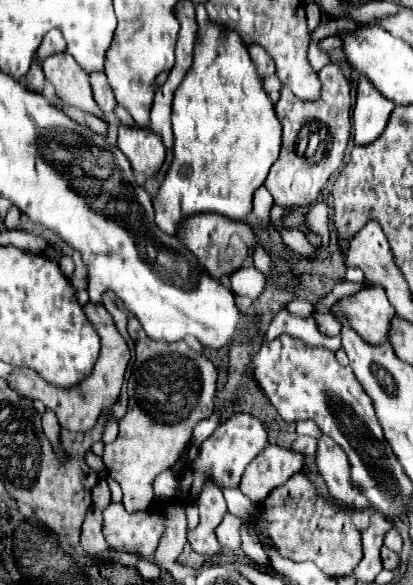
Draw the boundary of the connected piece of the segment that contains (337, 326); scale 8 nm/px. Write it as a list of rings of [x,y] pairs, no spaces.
[[[314,313],[314,318],[319,331],[329,337],[340,334],[341,324],[330,313]]]

